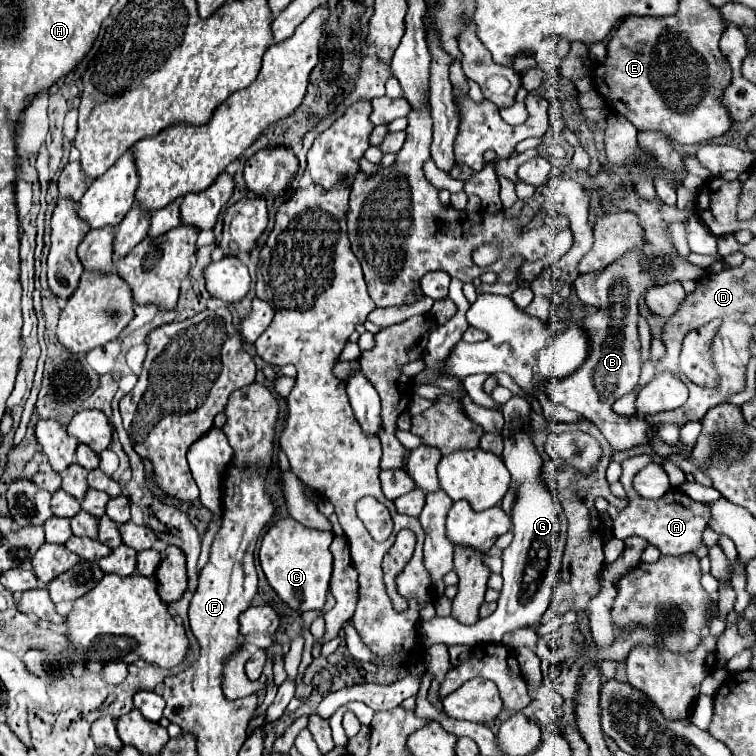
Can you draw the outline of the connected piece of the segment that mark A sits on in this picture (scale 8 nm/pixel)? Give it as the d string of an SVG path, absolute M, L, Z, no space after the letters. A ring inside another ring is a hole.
M648 454L628 458L621 463L622 474L620 482L626 488L630 504L620 511L612 524L612 532L616 538L626 540L630 536L642 536L650 544L654 544L663 555L682 556L688 552L698 554L698 558L704 558L708 554L708 548L702 540L702 530L708 524L708 506L702 502L694 502L690 496L686 496L682 490L670 490L662 496L662 500L646 500L638 496L632 488L632 476L640 472L644 466L652 464L654 458Z

